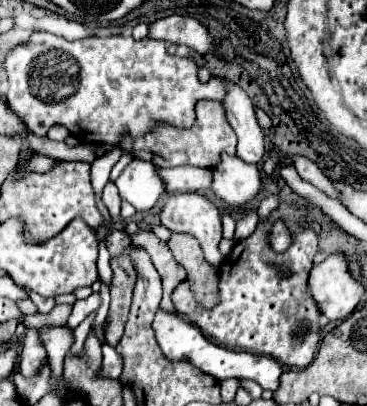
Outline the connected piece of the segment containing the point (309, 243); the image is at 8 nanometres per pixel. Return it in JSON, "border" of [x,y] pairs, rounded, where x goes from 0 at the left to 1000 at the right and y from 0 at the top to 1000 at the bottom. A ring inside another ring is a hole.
{"border":[[[766,500],[733,534],[706,544],[689,579],[646,594],[602,648],[591,751],[559,761],[537,746],[520,702],[499,692],[471,717],[477,761],[608,855],[717,869],[755,884],[777,904],[837,904],[875,850],[875,761],[842,722],[837,692],[853,658],[853,633],[864,623],[864,574],[842,544],[847,525],[837,505]],[[760,534],[777,539],[798,574],[798,603],[777,623],[749,623],[728,599],[728,574]],[[771,658],[787,658],[782,682],[766,672]]]}

